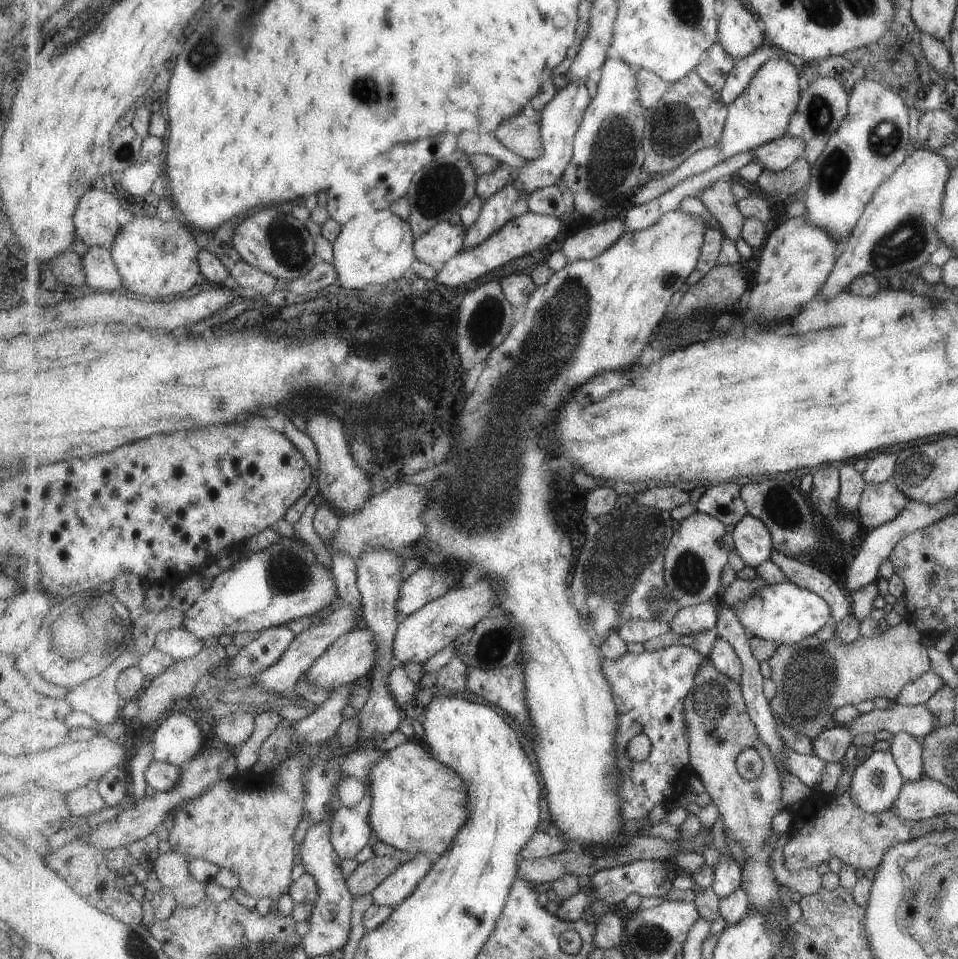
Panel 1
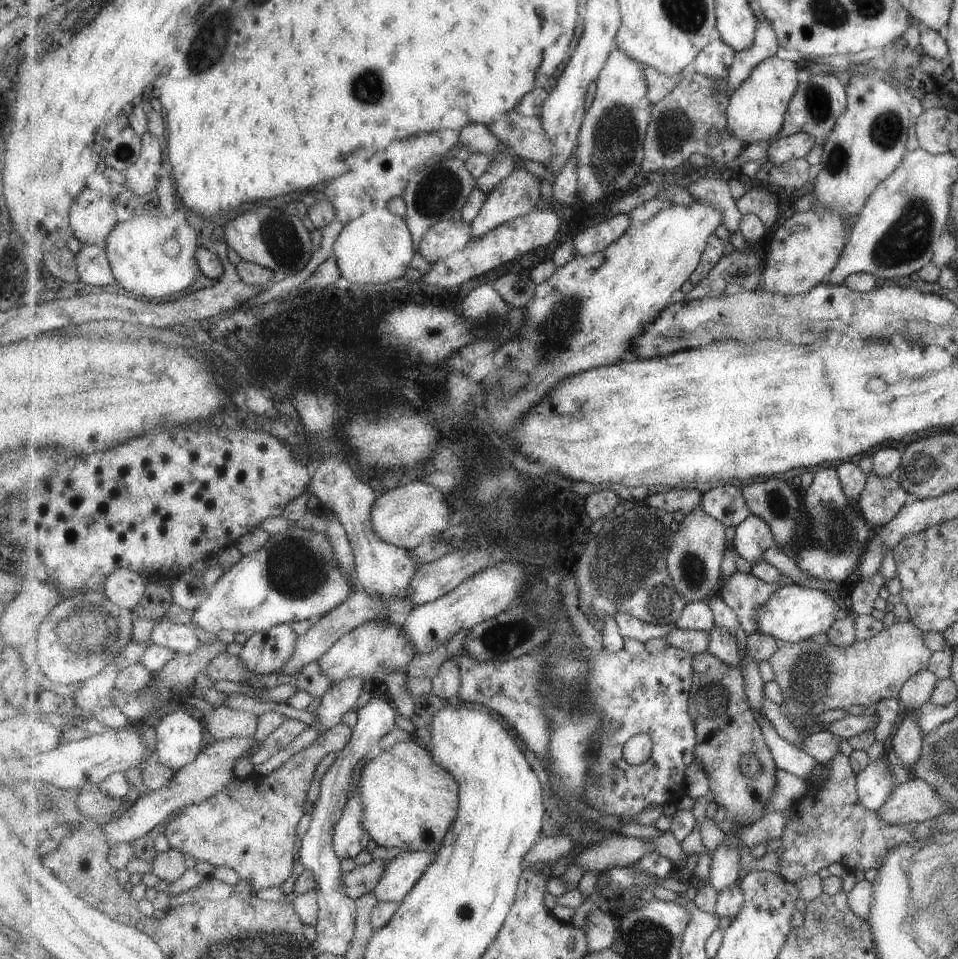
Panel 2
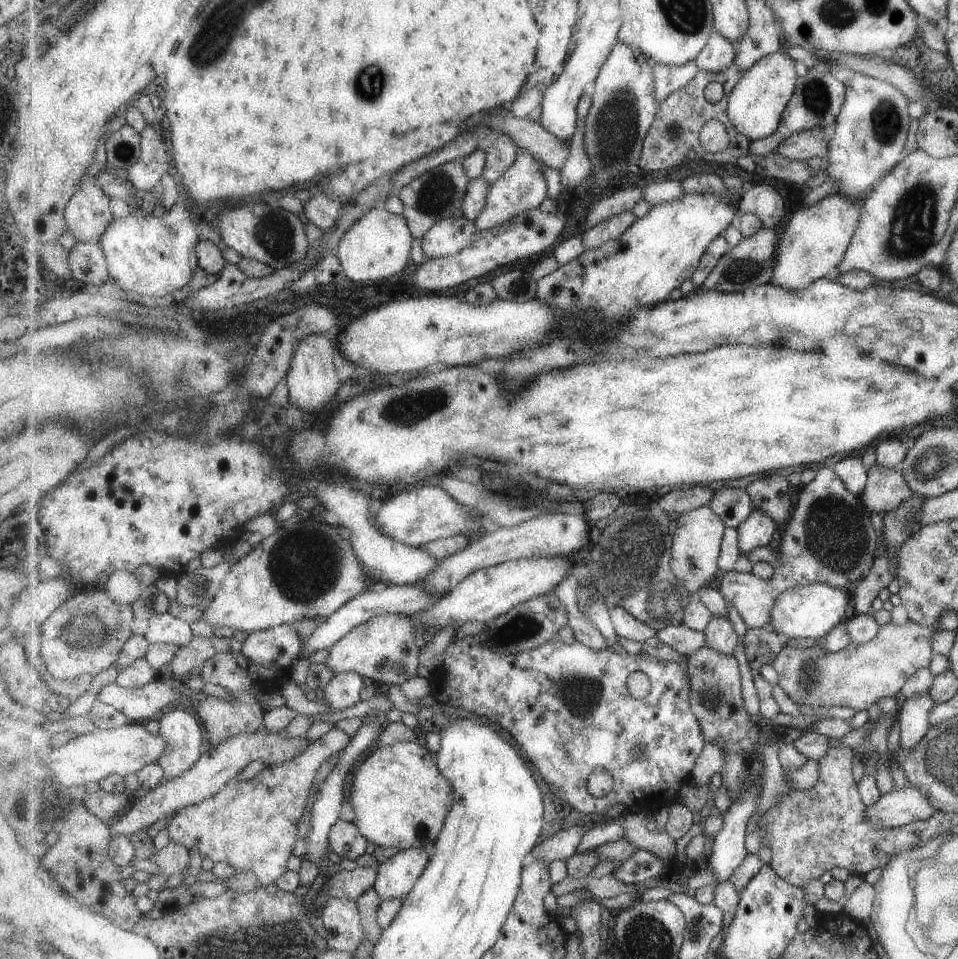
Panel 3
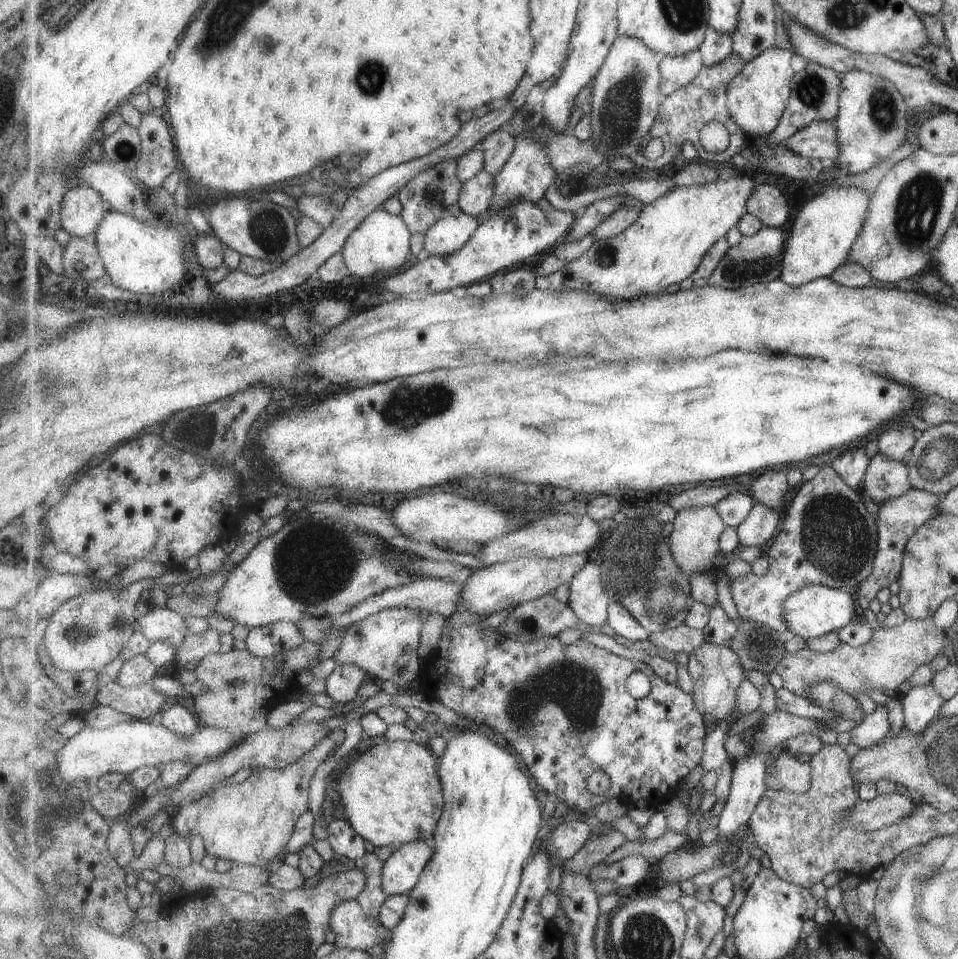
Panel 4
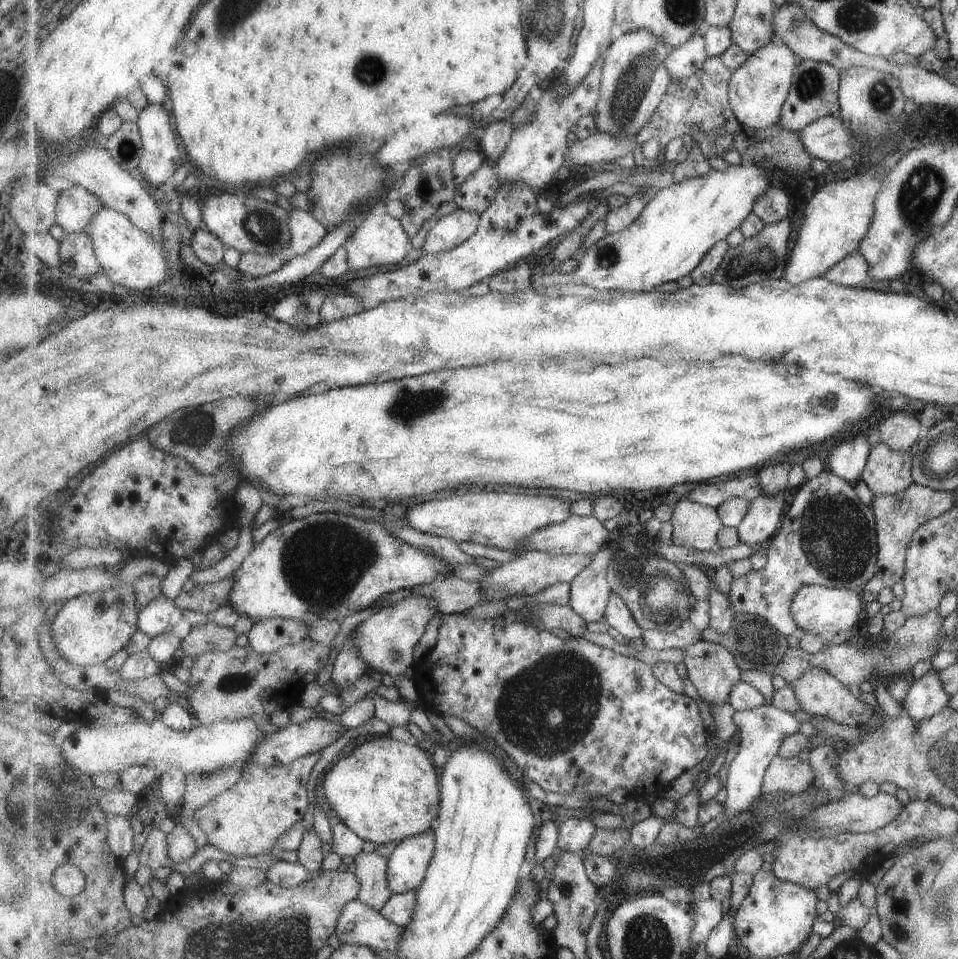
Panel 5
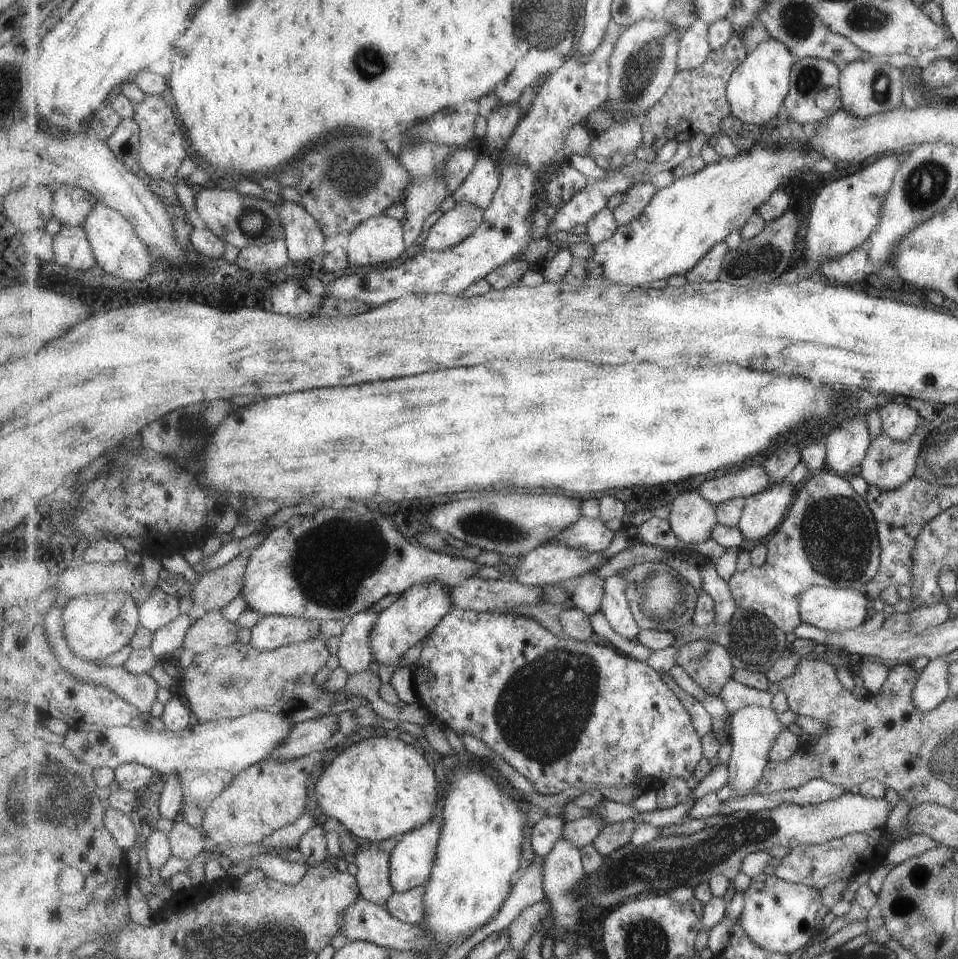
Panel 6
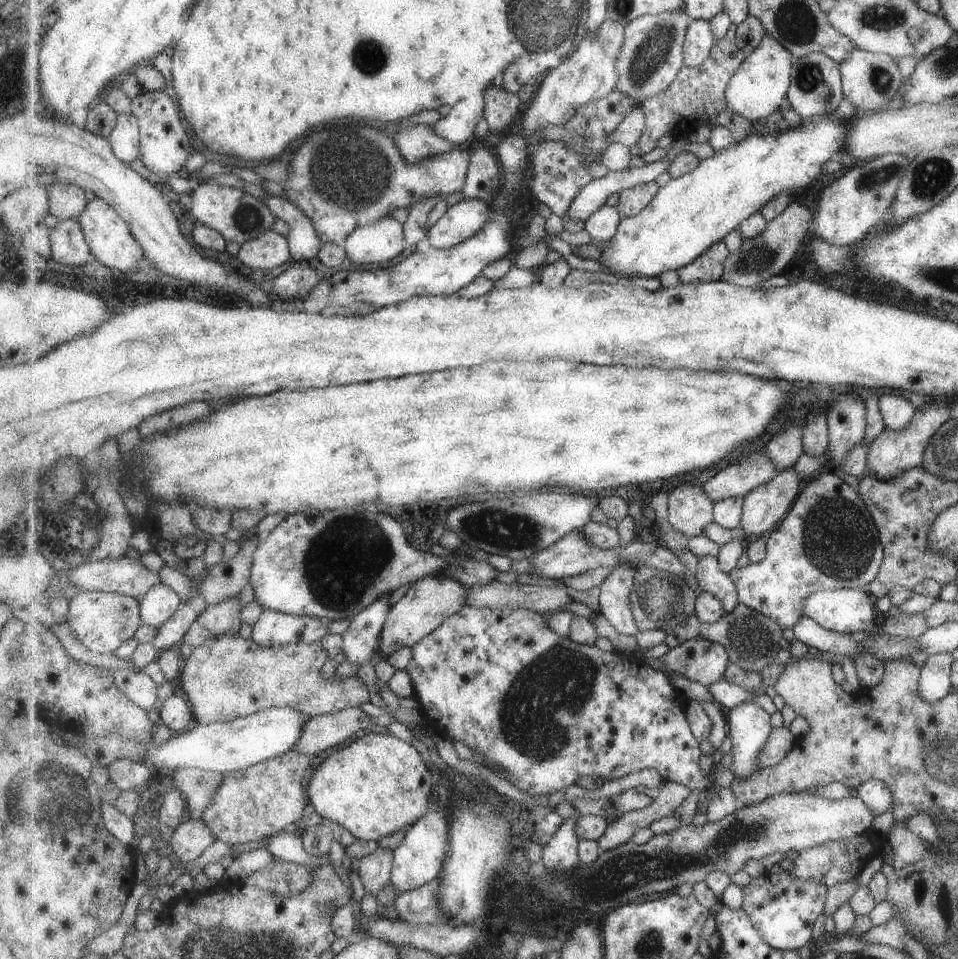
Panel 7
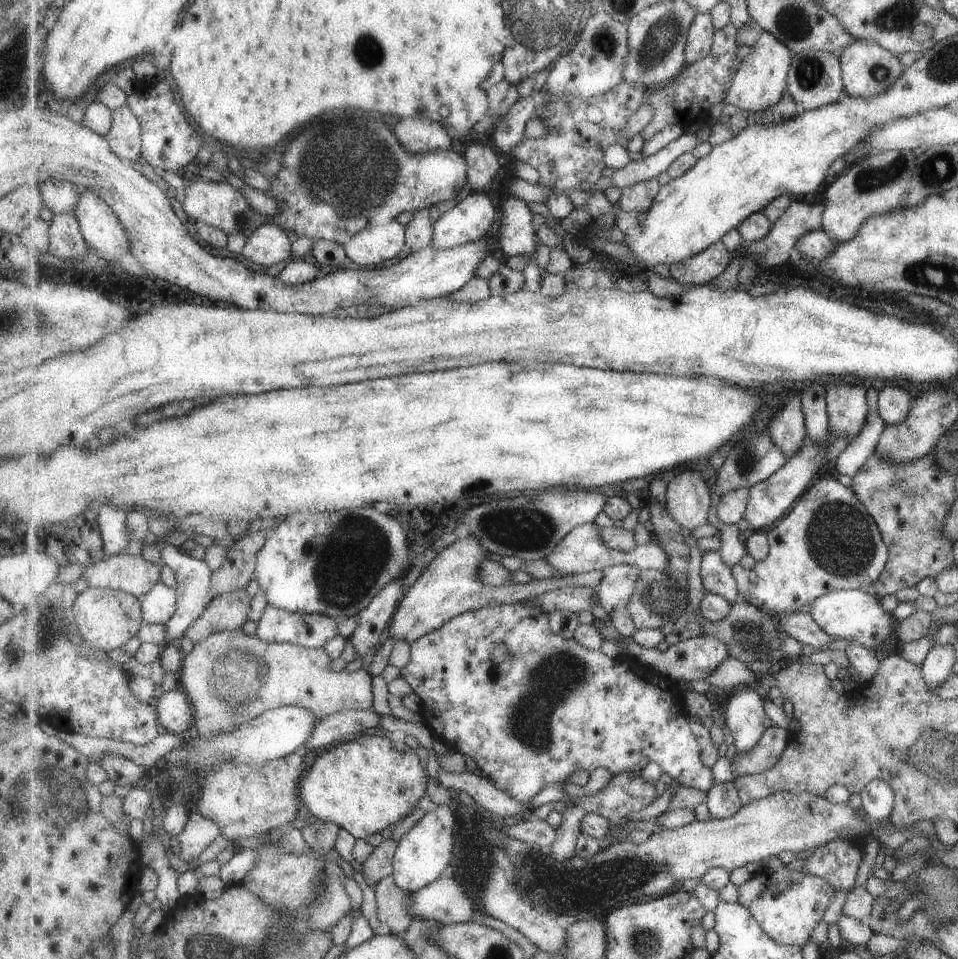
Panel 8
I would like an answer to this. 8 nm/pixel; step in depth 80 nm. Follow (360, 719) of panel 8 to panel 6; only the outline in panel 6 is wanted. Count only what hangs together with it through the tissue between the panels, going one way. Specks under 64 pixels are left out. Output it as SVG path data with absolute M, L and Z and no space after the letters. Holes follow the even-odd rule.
M343 711L338 715L329 713L319 718L295 724L290 738L270 757L273 759L299 758L311 753L324 753L355 732L357 718L353 711Z

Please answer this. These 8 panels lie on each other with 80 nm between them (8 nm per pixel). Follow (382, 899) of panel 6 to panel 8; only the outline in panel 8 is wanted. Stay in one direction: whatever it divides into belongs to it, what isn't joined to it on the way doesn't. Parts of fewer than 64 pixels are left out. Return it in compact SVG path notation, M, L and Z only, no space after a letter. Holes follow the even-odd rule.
M390 836L372 849L366 860L360 865L366 884L377 886L378 882L394 874L394 856L398 844L399 842Z

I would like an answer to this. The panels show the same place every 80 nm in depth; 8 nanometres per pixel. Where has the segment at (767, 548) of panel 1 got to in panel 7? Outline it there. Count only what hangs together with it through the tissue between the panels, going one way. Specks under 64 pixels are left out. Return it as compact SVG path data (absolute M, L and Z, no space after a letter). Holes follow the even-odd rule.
M794 467L777 471L774 477L746 494L741 526L751 538L777 528L801 494L801 476Z

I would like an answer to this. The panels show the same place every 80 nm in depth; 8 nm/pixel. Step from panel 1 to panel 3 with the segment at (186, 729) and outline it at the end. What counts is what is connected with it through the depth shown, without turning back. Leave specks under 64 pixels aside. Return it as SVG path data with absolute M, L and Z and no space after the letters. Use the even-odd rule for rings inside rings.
M166 710L159 718L159 732L168 744L167 752L159 759L166 780L187 772L203 754L203 728L183 710Z

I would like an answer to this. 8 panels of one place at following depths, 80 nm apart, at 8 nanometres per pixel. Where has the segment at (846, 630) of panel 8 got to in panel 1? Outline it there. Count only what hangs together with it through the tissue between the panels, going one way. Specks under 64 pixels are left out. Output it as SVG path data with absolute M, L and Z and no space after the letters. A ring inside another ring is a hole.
M793 581L768 584L744 603L733 607L747 632L755 637L775 641L778 645L798 643L813 637L825 624L831 623L831 605L822 595Z

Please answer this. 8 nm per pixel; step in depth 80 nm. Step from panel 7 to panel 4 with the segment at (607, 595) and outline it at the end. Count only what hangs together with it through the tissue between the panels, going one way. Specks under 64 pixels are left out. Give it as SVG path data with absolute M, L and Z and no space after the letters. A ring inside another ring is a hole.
M611 601L608 610L608 625L615 633L631 642L647 640L651 634L622 602Z

